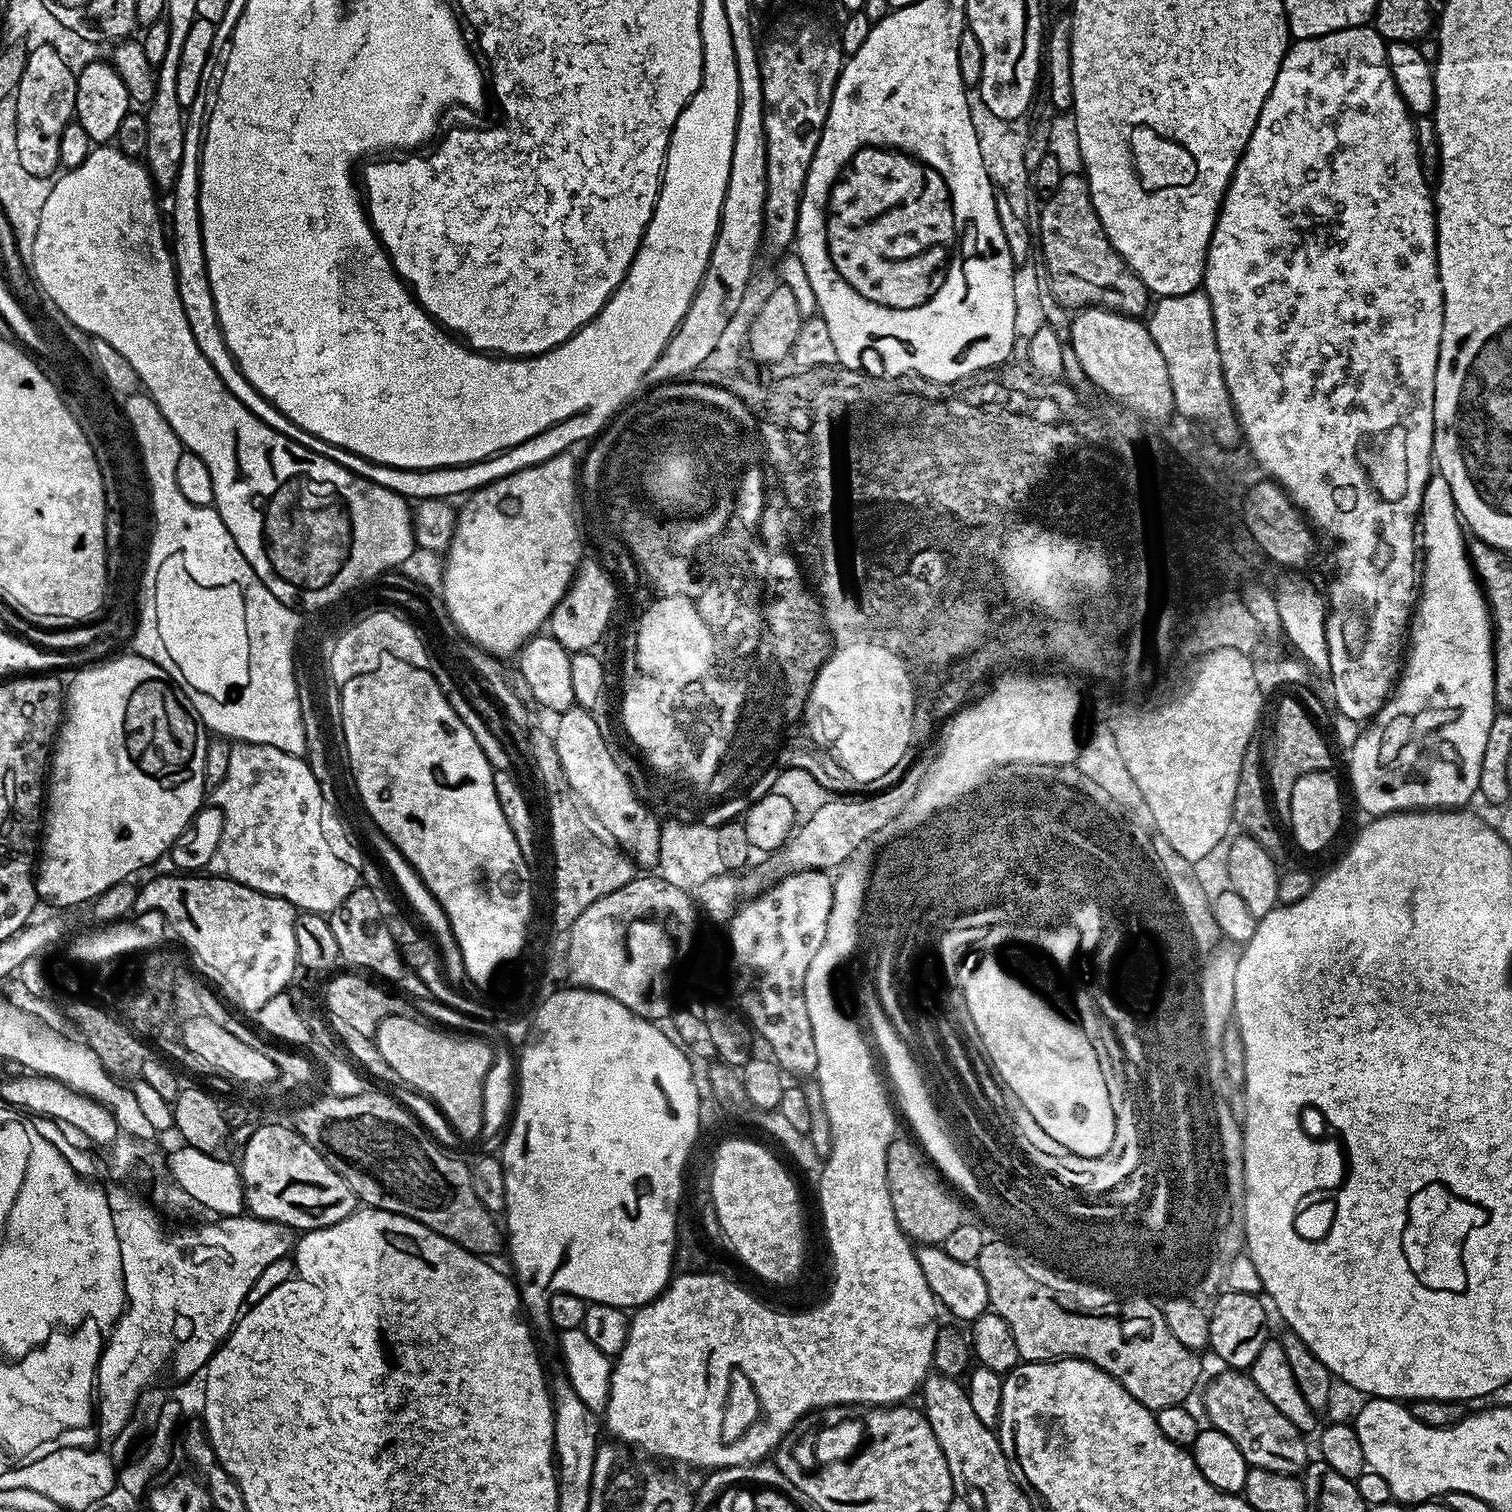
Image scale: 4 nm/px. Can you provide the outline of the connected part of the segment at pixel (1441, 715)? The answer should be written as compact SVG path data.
M1439 474L1429 478L1422 494L1422 506L1418 517L1418 532L1422 537L1422 575L1418 580L1418 599L1414 605L1414 611L1410 621L1410 627L1406 637L1406 659L1402 664L1402 671L1394 685L1394 691L1388 697L1388 701L1380 708L1380 712L1361 731L1360 736L1350 745L1352 761L1348 764L1348 776L1352 779L1352 792L1360 803L1364 812L1369 812L1369 817L1388 816L1392 812L1414 812L1417 810L1460 810L1473 795L1477 795L1479 786L1479 771L1482 770L1482 756L1486 749L1486 738L1489 737L1491 723L1498 713L1496 691L1494 690L1494 621L1489 609L1484 589L1480 587L1476 579L1476 571L1472 568L1470 544L1466 537L1466 528L1460 518L1460 512L1456 509L1454 494L1450 490L1450 482Z

